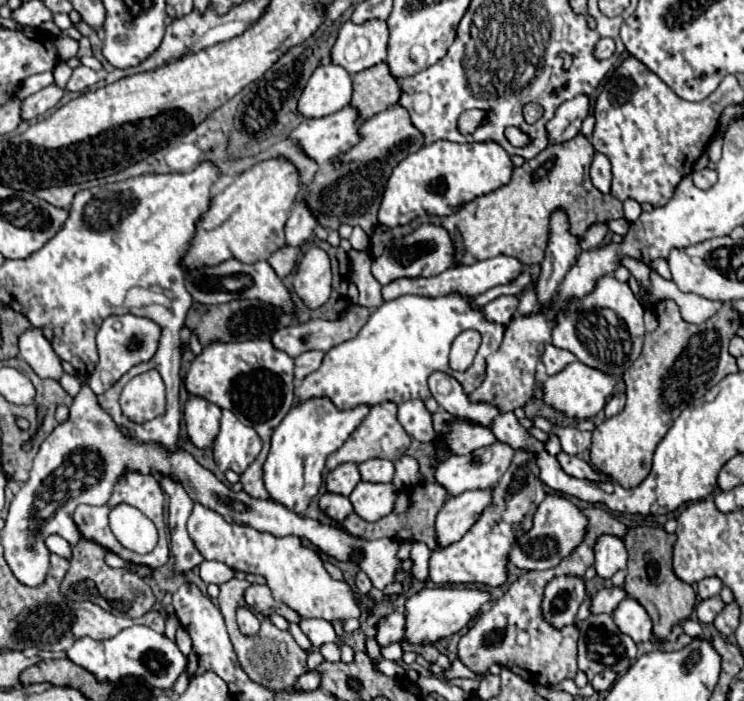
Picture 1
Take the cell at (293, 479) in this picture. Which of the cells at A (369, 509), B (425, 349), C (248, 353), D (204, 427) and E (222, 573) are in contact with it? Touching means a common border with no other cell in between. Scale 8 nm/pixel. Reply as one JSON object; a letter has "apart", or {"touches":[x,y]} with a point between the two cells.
{"A":"apart","B":{"touches":[333,402]},"C":{"touches":[269,450]},"D":"apart","E":"apart"}

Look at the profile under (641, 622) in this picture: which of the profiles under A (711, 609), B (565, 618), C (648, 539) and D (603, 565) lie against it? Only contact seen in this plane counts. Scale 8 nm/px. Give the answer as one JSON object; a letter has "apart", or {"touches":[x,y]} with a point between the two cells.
{"A":"apart","B":"apart","C":{"touches":[647,613]},"D":"apart"}

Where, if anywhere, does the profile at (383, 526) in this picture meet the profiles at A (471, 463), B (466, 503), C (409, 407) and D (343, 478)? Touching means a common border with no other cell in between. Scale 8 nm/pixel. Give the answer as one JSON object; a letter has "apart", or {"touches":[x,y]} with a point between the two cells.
{"A":{"touches":[443,487]},"B":{"touches":[435,521]},"C":"apart","D":"apart"}

